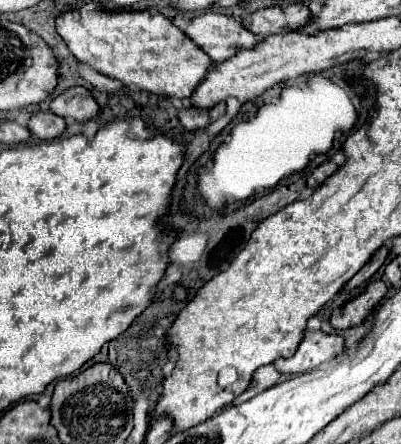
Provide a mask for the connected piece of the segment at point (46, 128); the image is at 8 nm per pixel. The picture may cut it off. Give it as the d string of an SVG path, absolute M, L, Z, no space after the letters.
M40 111L36 113L30 123L28 123L30 133L34 133L42 141L52 141L60 137L66 131L66 121L50 111Z

